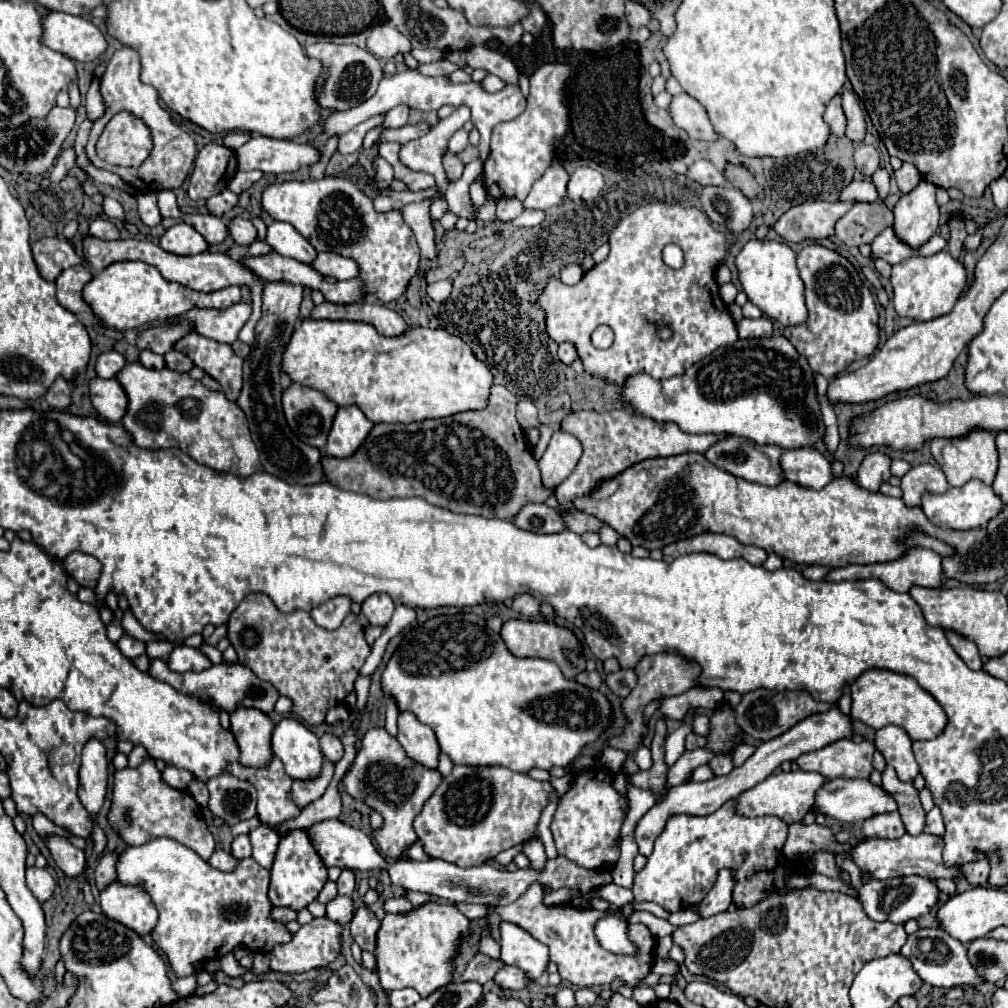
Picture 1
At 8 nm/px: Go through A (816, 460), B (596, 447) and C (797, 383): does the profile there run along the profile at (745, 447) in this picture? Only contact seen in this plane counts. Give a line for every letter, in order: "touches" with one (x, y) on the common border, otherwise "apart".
A: touches (779, 466)
B: touches (714, 443)
C: touches (756, 442)

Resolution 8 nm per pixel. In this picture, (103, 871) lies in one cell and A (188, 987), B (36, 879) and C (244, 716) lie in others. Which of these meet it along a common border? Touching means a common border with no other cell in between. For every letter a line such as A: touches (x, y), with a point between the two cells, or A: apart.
A: apart
B: apart
C: apart

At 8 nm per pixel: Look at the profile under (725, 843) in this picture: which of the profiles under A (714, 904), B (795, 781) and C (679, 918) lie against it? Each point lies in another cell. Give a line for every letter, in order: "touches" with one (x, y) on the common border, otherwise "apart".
A: touches (716, 881)
B: touches (757, 816)
C: touches (679, 910)

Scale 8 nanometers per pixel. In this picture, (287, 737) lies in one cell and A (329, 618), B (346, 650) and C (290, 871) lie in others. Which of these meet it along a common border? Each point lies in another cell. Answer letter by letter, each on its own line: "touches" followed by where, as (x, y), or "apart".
A: apart
B: touches (301, 721)
C: apart

